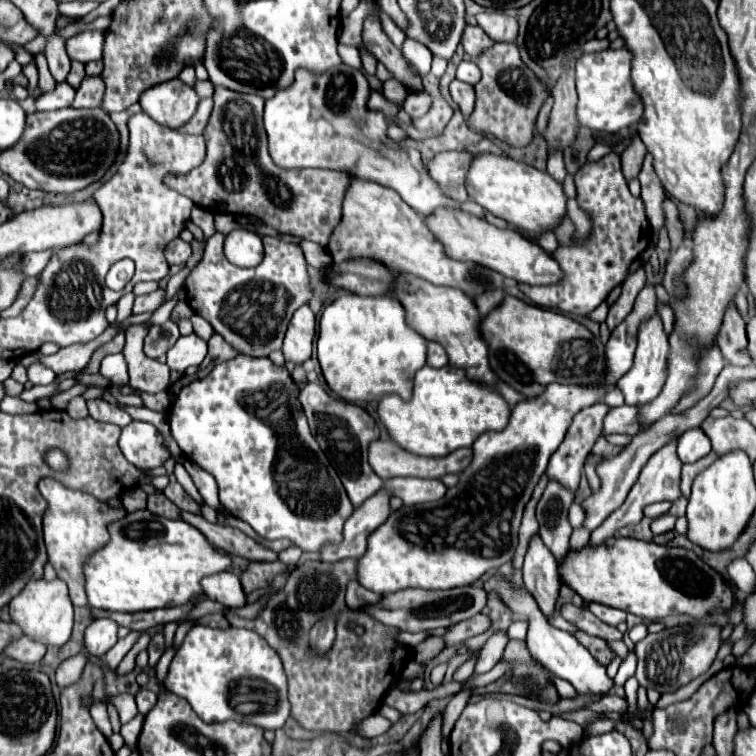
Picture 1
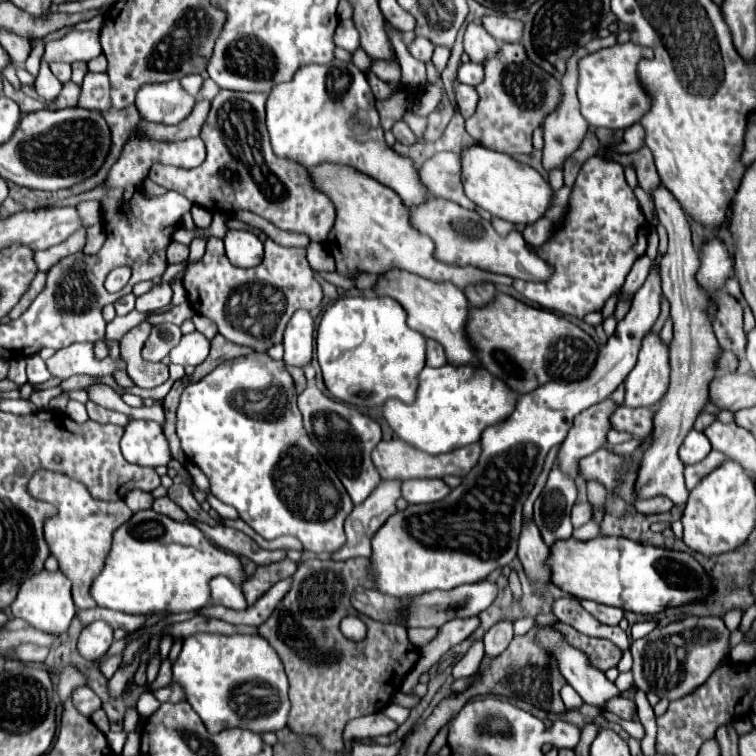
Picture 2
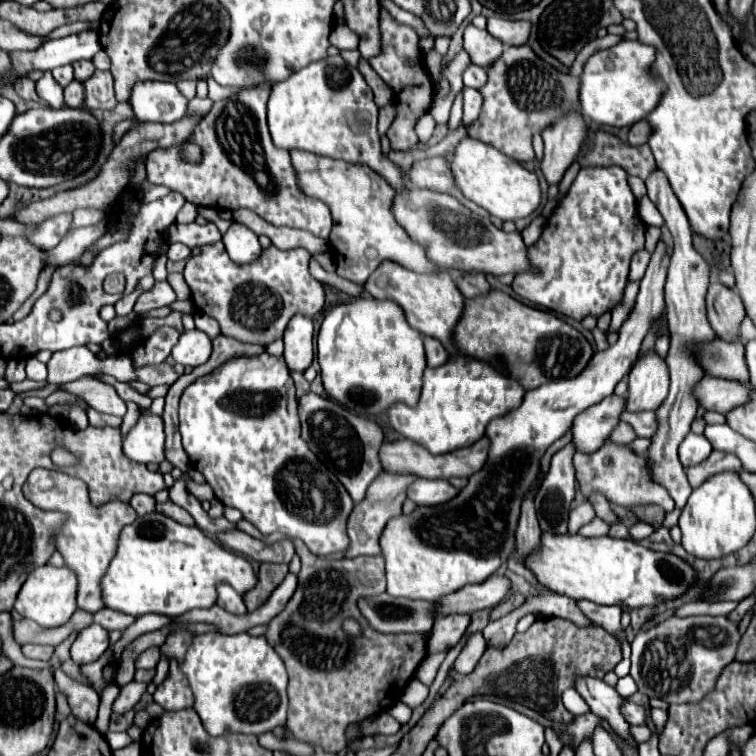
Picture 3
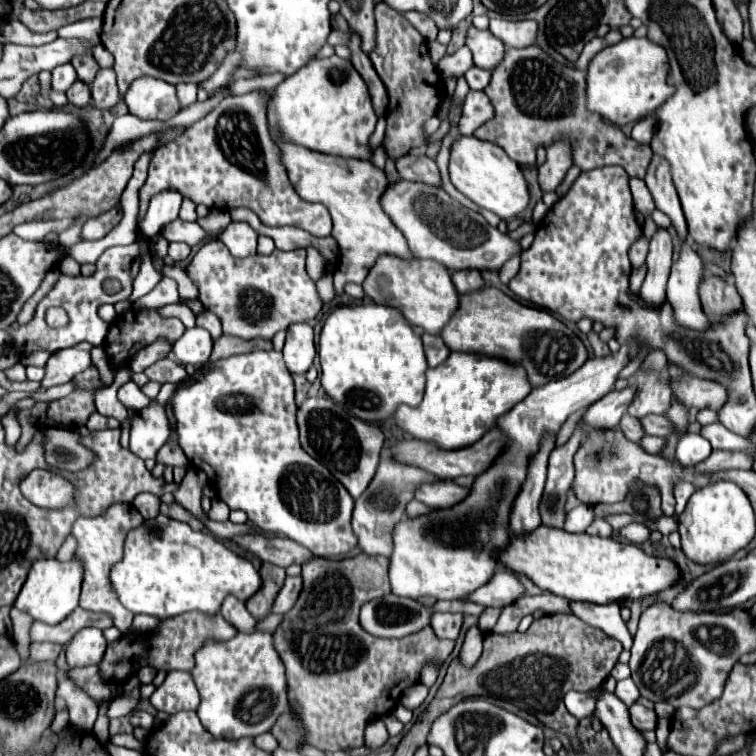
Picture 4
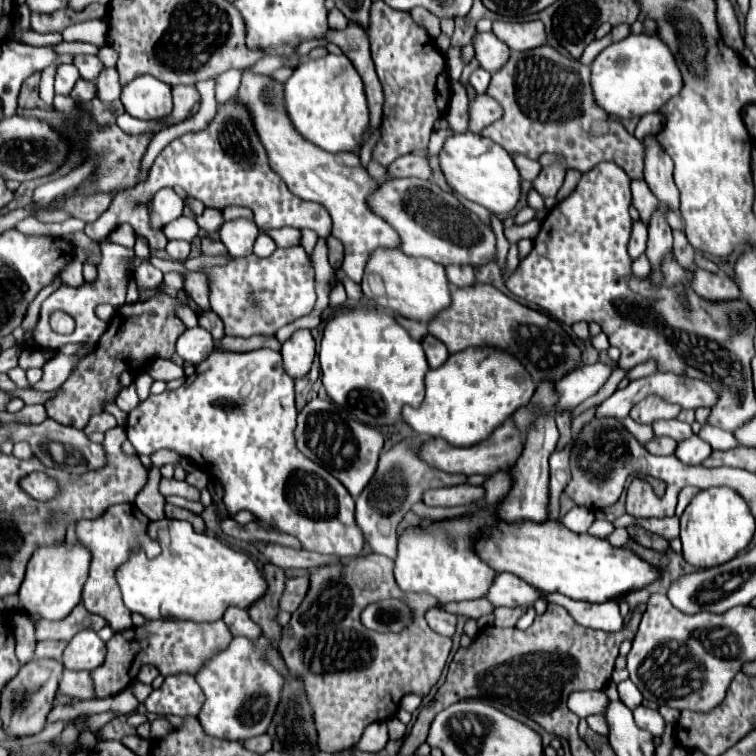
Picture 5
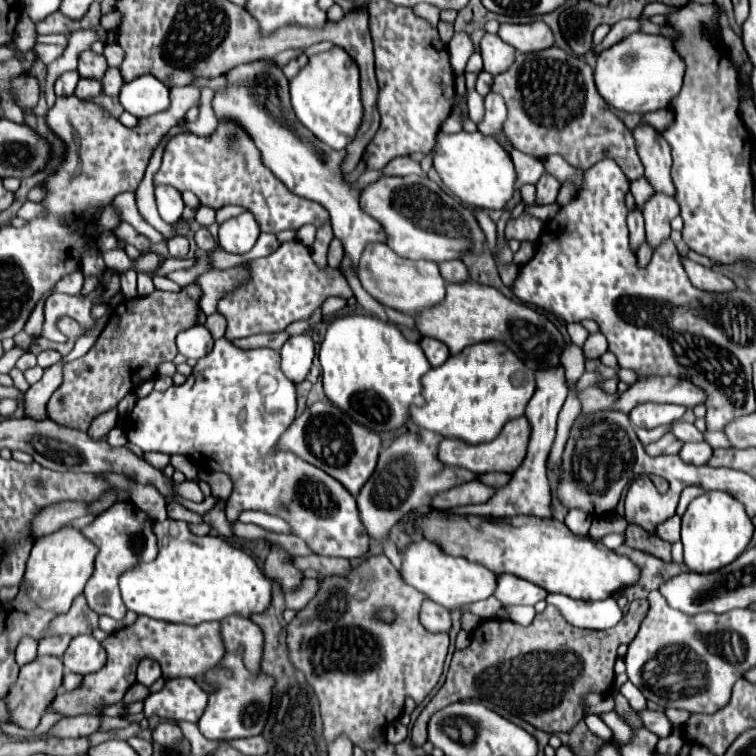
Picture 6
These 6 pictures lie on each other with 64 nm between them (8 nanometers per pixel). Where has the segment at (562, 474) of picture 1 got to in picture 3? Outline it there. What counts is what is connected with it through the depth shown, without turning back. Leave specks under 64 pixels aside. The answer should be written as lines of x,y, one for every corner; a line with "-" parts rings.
608,396
602,402
590,406
580,412
572,426
572,444
576,452
592,454
596,452
610,436
614,426
618,424
618,416
624,410
622,396

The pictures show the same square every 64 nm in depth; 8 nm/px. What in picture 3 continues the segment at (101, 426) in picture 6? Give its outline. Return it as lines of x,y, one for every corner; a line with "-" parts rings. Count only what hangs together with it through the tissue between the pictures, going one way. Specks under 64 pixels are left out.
88,408
88,418
90,418
92,426
120,426
122,424
122,418
110,416
110,414
102,414
102,412
94,410
94,408

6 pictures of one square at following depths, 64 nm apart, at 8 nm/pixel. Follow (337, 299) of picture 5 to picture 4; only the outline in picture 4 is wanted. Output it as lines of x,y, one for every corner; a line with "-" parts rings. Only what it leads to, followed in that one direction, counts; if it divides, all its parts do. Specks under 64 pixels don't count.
278,144
282,150
282,160
288,170
288,178
294,184
296,192
308,202
322,202
332,216
334,230
332,238
340,248
340,264
334,270
334,290
342,294
346,282
364,282
368,270
376,264
380,254
398,256
404,260
416,260
408,250
404,234
394,226
394,222
384,214
380,198
388,188
388,178
382,170
364,160
346,160
340,156
328,156
304,146

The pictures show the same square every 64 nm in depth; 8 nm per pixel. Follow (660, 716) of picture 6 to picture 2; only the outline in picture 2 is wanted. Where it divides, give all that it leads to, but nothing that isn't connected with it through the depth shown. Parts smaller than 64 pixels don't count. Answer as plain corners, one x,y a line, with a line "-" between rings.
616,696
616,698
612,698
612,700
608,700
606,704
604,704
604,708
608,710
608,712
614,712
614,714
618,714
620,718
626,718
626,720
630,720
632,718
632,712
634,712
634,702
632,700
628,700
628,698
624,698
624,696

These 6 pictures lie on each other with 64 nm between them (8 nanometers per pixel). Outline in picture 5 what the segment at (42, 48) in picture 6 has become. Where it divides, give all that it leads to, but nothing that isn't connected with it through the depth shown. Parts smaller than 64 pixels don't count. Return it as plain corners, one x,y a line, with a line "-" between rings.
60,42
58,44
58,48
56,48
58,52
62,52
62,54
91,54
97,55
99,48
94,46
93,44
86,42

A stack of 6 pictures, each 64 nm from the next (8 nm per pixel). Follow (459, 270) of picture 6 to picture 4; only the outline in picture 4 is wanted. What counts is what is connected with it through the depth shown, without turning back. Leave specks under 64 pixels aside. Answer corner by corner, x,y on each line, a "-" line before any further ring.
460,270
456,274
452,274
452,280
454,280
454,286
458,290
458,294
470,294
470,292
476,292
480,288
484,288
484,280
482,280
482,274
476,272
476,270

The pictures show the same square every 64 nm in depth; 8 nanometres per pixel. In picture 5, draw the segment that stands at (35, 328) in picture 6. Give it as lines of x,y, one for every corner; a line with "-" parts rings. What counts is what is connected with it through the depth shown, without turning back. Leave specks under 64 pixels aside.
56,276
54,282
48,284
44,290
40,290
40,294
30,302
30,306
28,306
28,310
26,310
26,316
24,316
24,320
22,320
22,328
24,328
24,330
30,330
30,328
36,324
38,312
40,312
40,304
42,304
58,286
60,286
60,276

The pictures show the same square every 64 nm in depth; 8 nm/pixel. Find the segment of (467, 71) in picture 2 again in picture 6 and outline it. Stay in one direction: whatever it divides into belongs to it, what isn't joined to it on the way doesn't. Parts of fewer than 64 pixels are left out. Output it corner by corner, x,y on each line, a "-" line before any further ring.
480,72
478,74
478,80
476,80
476,90
478,90
478,94
480,96
486,96
488,92
490,92
490,86
492,86
492,74
488,74
488,72

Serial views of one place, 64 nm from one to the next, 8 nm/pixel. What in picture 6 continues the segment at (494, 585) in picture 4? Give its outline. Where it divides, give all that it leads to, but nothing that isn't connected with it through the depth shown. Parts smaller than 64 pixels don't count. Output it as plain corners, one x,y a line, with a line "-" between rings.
512,574
498,576
498,586
494,590
494,596
502,602
502,606
514,606
514,604
534,606
536,602
544,600
546,594
548,592
542,590
540,586

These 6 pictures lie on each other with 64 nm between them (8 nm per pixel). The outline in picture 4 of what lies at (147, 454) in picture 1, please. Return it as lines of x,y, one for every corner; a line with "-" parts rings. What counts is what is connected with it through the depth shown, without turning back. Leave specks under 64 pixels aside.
152,399
144,410
136,411
131,422
129,450
139,458
142,454
152,454
156,460
158,450
164,446
170,434
169,421
166,420
166,406
160,406

